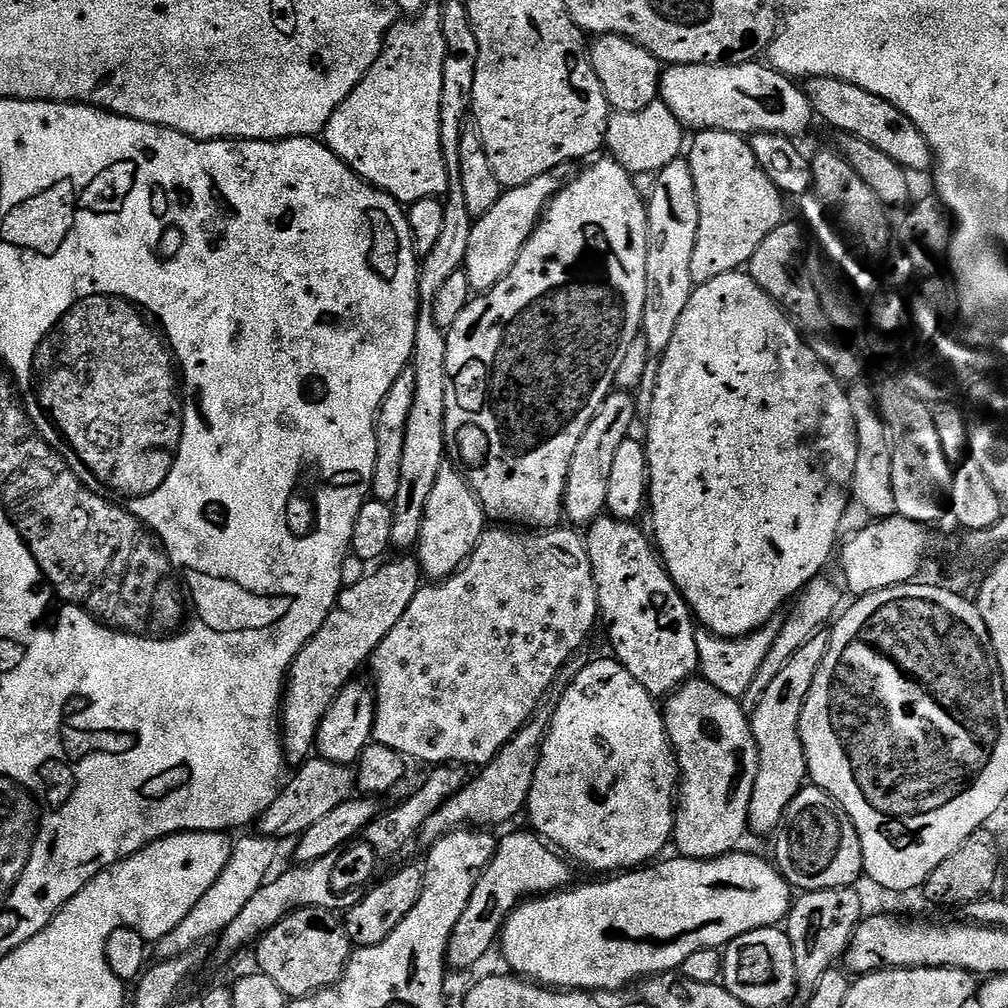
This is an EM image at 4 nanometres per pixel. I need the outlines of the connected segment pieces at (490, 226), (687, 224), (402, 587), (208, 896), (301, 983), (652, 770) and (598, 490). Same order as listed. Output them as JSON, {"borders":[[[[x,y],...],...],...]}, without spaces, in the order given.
{"borders":[[[[567,167],[555,168],[553,172],[534,178],[534,182],[526,182],[526,186],[501,191],[494,207],[473,223],[462,269],[466,278],[470,278],[473,293],[489,292],[495,284],[502,282],[502,278],[506,278],[506,274],[510,274],[514,262],[518,262],[522,246],[540,223],[548,203],[560,193],[569,179],[568,171]]],[[[687,159],[670,162],[670,166],[655,173],[655,178],[654,190],[646,198],[646,306],[640,330],[649,353],[662,354],[670,346],[670,338],[678,330],[678,318],[682,318],[682,310],[686,310],[686,302],[692,297],[690,258],[694,242],[698,242],[698,194]]],[[[404,554],[400,560],[381,563],[377,572],[369,571],[362,582],[349,588],[341,587],[340,597],[330,610],[326,622],[306,642],[288,670],[284,698],[280,709],[280,727],[284,737],[284,758],[289,765],[304,764],[313,755],[318,726],[330,710],[334,698],[360,667],[371,661],[374,650],[398,626],[398,618],[406,614],[414,594],[422,586],[420,561],[415,555]]],[[[251,835],[244,836],[241,840],[238,838],[232,840],[230,862],[226,862],[226,870],[218,874],[214,886],[210,886],[210,890],[202,894],[198,906],[194,906],[194,910],[190,910],[190,914],[186,914],[186,918],[182,918],[182,922],[178,922],[178,926],[174,926],[170,934],[166,934],[166,938],[155,941],[154,952],[155,955],[157,952],[160,960],[173,960],[179,956],[189,955],[196,950],[192,948],[206,943],[211,936],[212,939],[219,937],[220,933],[226,930],[226,926],[230,926],[230,922],[238,918],[238,913],[245,908],[246,902],[250,902],[250,898],[254,898],[254,894],[258,894],[258,890],[273,875],[272,867],[276,864],[277,841],[268,836]]],[[[298,908],[255,941],[255,967],[289,998],[311,996],[339,982],[354,951],[343,919],[327,908]]],[[[615,658],[608,660],[596,660],[593,664],[585,663],[580,673],[563,689],[560,700],[555,701],[556,710],[552,715],[552,724],[548,727],[548,737],[540,751],[540,761],[534,774],[534,786],[528,795],[526,805],[526,817],[530,823],[531,831],[543,838],[549,845],[555,846],[565,857],[577,860],[585,864],[592,872],[604,872],[600,874],[620,874],[625,870],[639,870],[651,865],[661,855],[664,847],[669,847],[676,830],[676,806],[678,803],[678,765],[676,754],[672,751],[672,744],[668,741],[668,731],[664,725],[664,713],[657,697],[651,696]]],[[[613,390],[598,406],[586,434],[578,438],[574,458],[570,458],[570,470],[564,491],[563,519],[572,526],[587,526],[594,523],[606,512],[606,494],[610,490],[610,474],[618,446],[629,439],[633,425],[637,423],[636,398],[632,392]]]]}

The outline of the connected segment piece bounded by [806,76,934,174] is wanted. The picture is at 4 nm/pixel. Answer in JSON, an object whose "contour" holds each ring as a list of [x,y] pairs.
{"contour":[[[813,76],[807,81],[806,91],[813,113],[820,116],[837,133],[862,138],[862,142],[870,142],[870,146],[878,146],[882,154],[894,158],[909,173],[924,172],[933,167],[932,148],[922,138],[918,126],[902,114],[890,102],[878,98],[878,94],[870,94],[870,90],[862,90],[862,86],[854,86],[850,82],[842,82],[829,76]]]}

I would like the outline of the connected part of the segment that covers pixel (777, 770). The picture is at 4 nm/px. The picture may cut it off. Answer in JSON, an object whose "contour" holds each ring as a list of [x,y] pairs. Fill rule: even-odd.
{"contour":[[[824,630],[809,638],[802,649],[796,651],[794,657],[786,662],[774,681],[770,682],[758,708],[750,714],[752,736],[759,750],[758,774],[755,776],[748,811],[749,829],[753,833],[773,835],[779,829],[790,802],[805,787],[808,763],[805,761],[805,750],[801,742],[801,710],[822,658],[829,648],[829,638],[830,634]]]}

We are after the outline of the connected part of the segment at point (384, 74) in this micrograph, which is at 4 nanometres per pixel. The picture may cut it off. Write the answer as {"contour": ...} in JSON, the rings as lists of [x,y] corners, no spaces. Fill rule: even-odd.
{"contour":[[[429,2],[416,16],[401,19],[399,22],[393,24],[391,30],[388,31],[388,37],[384,40],[384,48],[378,54],[374,66],[370,66],[370,70],[364,75],[362,82],[358,82],[358,86],[354,86],[354,90],[346,98],[346,102],[342,102],[342,106],[338,106],[338,110],[334,110],[330,122],[324,127],[322,133],[322,139],[324,143],[328,145],[328,149],[331,150],[347,168],[357,172],[367,184],[373,184],[378,190],[382,190],[386,194],[393,196],[402,206],[413,204],[422,198],[443,197],[448,190],[448,171],[446,170],[444,155],[442,154],[442,138],[440,137],[442,66],[446,62],[446,38],[442,30],[443,13],[443,7],[441,7],[439,3],[436,5],[436,2]]]}

